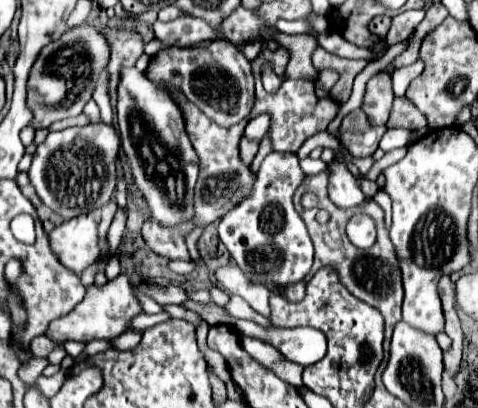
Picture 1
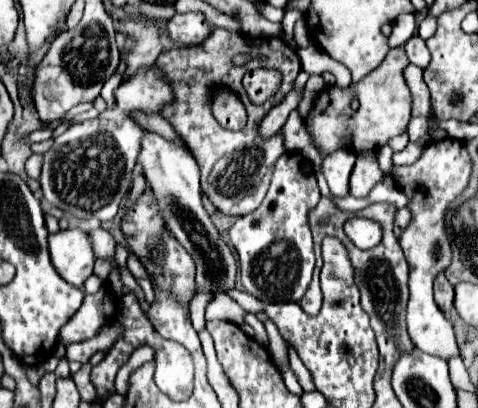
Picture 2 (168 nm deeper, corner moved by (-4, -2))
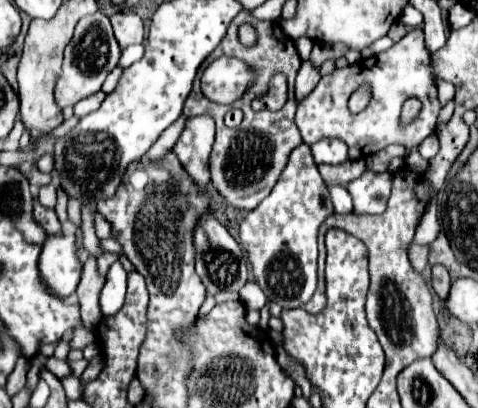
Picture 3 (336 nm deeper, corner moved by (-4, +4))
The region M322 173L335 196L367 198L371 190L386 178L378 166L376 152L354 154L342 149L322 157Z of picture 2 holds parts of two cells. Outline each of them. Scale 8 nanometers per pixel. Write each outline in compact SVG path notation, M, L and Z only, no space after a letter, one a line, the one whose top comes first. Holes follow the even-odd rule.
M342 149L322 157L322 173L335 196L349 195L349 183L356 155L350 150Z
M376 152L356 154L356 161L351 171L349 195L355 198L367 198L371 190L386 178L378 166Z

